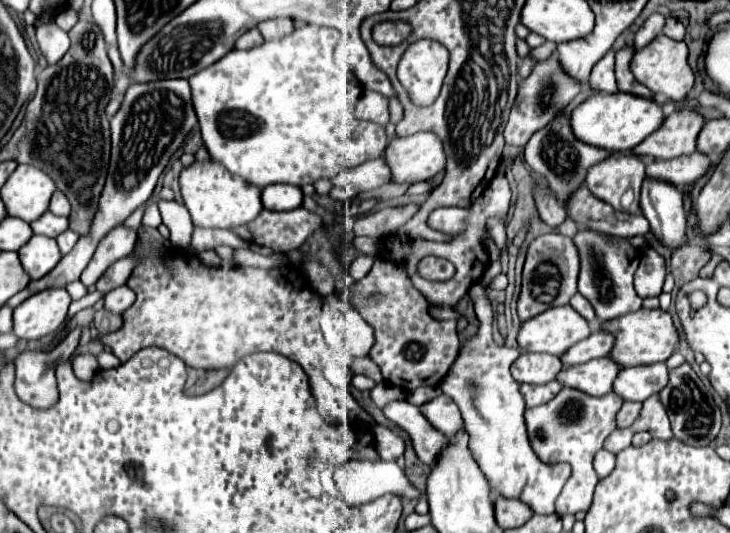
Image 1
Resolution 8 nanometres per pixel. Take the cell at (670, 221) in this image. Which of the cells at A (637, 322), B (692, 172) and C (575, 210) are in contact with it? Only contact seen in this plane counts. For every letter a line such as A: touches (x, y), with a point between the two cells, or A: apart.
A: apart
B: touches (664, 180)
C: touches (647, 220)

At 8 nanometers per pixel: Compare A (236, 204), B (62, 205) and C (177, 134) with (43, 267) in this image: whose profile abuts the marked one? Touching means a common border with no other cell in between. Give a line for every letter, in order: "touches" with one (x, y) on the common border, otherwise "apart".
A: apart
B: apart
C: touches (49, 272)

